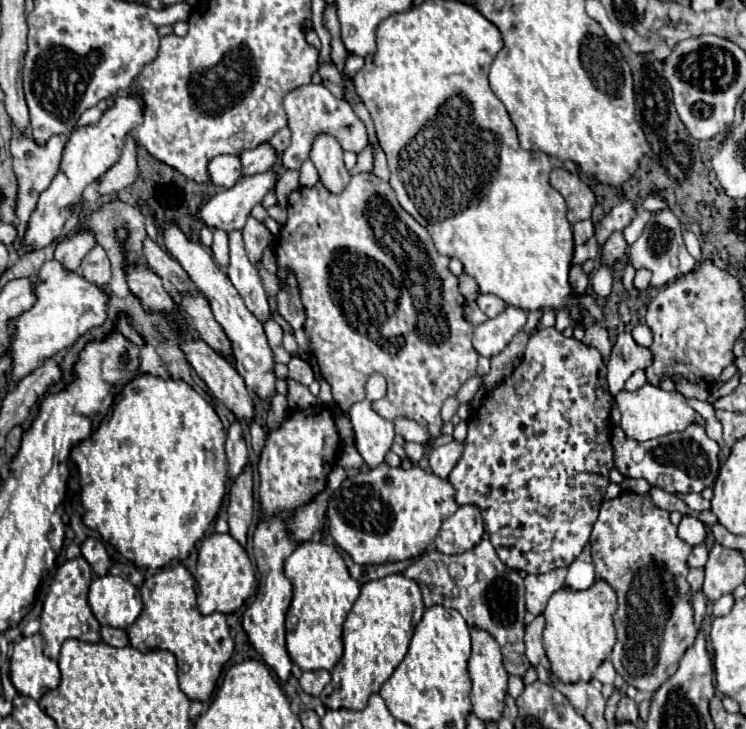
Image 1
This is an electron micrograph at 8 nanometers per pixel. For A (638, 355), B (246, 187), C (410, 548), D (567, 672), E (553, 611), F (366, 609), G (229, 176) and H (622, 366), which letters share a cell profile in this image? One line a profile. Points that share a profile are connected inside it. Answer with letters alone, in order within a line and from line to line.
A H
B
C
D E
F
G

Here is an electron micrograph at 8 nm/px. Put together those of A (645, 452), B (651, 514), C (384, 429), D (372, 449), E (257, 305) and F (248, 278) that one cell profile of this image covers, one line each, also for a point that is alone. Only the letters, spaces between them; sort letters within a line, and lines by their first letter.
A
B
C D
E F

